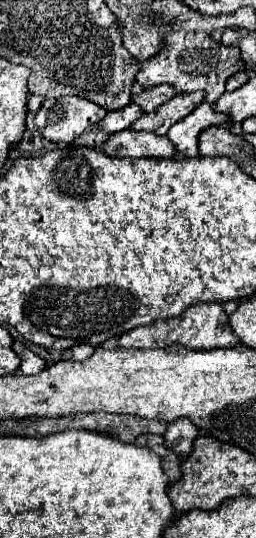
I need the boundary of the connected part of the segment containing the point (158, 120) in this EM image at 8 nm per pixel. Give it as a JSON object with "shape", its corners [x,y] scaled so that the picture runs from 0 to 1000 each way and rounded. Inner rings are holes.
{"shape":[[[797,171],[688,175],[672,186],[656,186],[641,197],[617,197],[602,208],[555,212],[516,230],[516,238],[523,242],[563,242],[563,245],[602,245],[617,253],[648,253],[656,242],[688,227],[703,227],[742,208],[758,208],[789,190],[797,190]]]}

